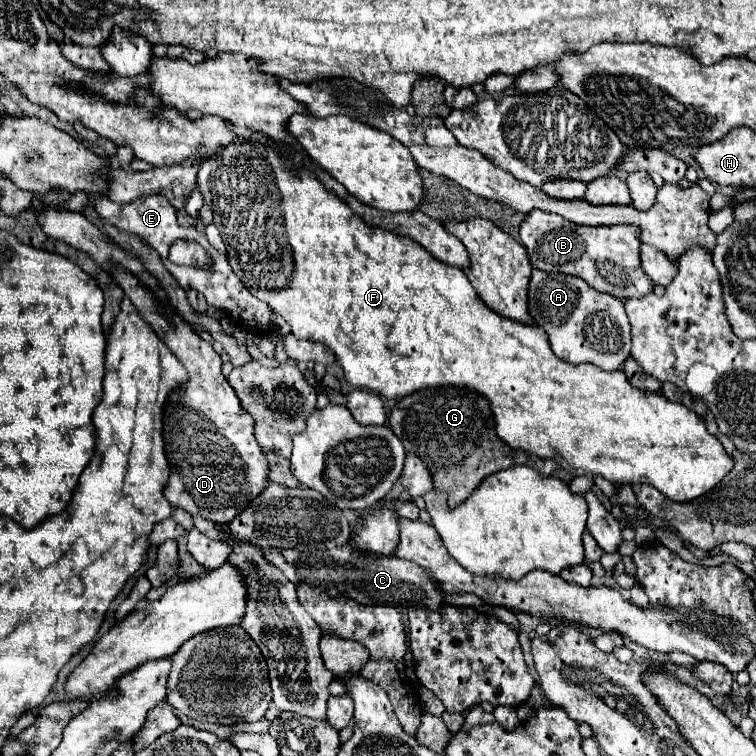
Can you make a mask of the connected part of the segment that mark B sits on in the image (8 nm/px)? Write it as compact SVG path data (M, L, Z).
M532 211L520 225L520 243L526 247L532 267L548 273L568 273L584 279L590 287L602 293L610 293L618 299L642 298L653 291L654 284L640 265L640 229L632 225L608 225L608 227L588 227L566 221L560 215Z

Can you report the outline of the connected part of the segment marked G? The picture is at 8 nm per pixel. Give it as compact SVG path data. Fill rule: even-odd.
M436 387L416 391L414 395L408 395L394 405L388 423L394 435L402 441L404 449L418 455L428 467L432 473L434 491L448 495L450 509L464 501L484 477L500 469L518 463L530 463L542 475L552 475L556 469L560 469L556 463L536 457L530 457L530 461L518 459L518 453L498 439L488 401L466 387Z

